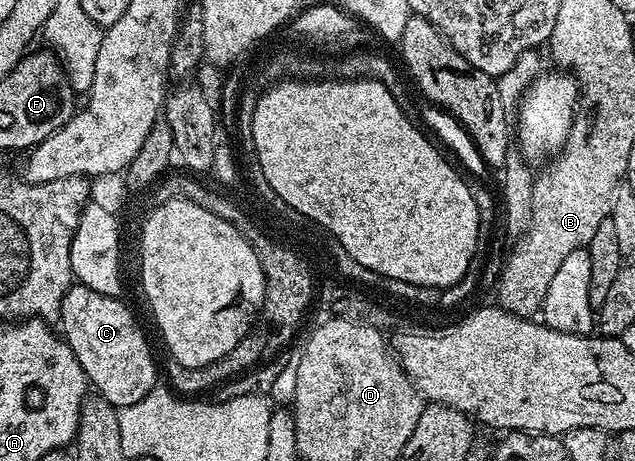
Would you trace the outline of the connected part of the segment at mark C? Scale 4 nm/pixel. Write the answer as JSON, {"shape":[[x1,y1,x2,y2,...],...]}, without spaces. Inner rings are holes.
{"shape":[[74,284,63,296,59,319,60,333,71,352,75,352,90,387,118,408,139,404,159,386,153,346,136,316,121,301,120,297,112,298]]}

